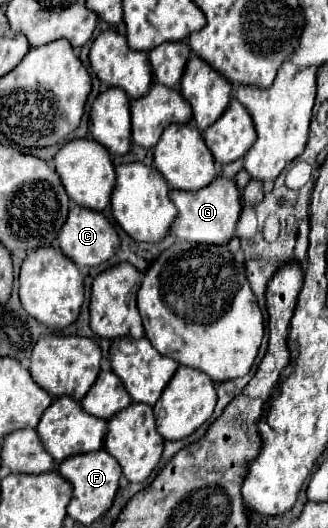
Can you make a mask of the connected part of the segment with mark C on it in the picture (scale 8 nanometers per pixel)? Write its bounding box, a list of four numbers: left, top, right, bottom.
[58,206,120,266]

